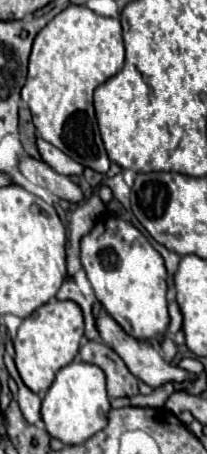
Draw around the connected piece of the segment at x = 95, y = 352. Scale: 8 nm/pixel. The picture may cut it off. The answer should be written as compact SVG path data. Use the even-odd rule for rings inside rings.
M85 342L79 350L79 358L87 364L99 366L105 372L109 398L119 398L119 396L131 398L131 396L139 394L139 388L137 388L139 380L129 372L125 362L107 344Z

